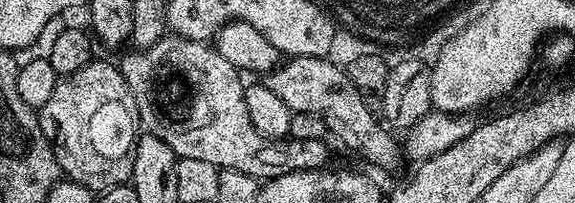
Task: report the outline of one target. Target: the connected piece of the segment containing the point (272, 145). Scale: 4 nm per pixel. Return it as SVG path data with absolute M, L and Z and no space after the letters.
M171 32L161 40L157 40L157 44L153 44L153 48L148 50L132 49L130 53L125 55L123 59L118 59L117 65L135 97L135 107L139 113L142 129L146 133L155 136L158 140L164 141L178 159L205 160L205 164L213 164L219 170L245 172L245 176L253 176L260 180L270 180L277 176L285 176L289 172L299 172L301 170L321 170L330 163L327 161L331 158L331 150L327 147L328 143L324 140L297 140L290 136L285 138L266 138L261 136L261 132L257 132L257 128L253 128L253 120L249 120L249 112L245 108L245 82L239 79L242 78L240 71L235 70L233 64L229 64L229 60L225 60L225 56L221 56L214 45L198 42L197 40L189 40L188 38L180 38L178 34Z

